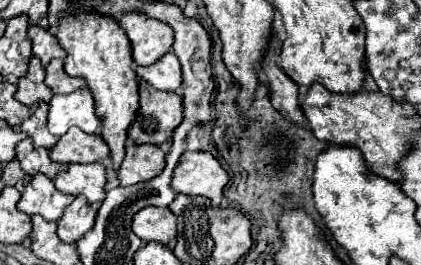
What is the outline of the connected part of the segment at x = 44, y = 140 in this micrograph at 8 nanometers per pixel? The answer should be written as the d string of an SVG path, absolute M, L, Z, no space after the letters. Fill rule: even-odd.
M40 102L38 108L32 112L32 116L30 116L28 120L24 120L20 126L16 126L16 130L26 132L26 134L32 138L34 146L52 148L58 138L48 132L48 128L46 128L46 118L48 118L48 104L46 104L46 102Z

